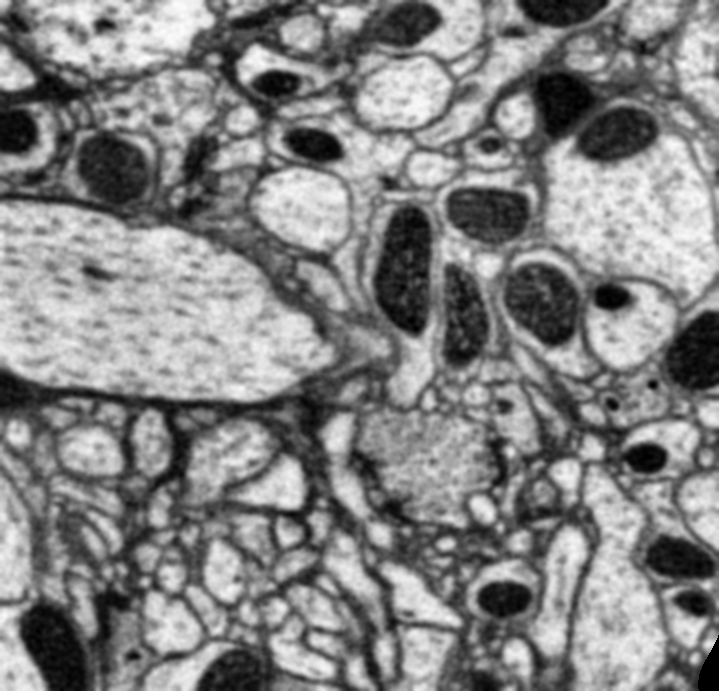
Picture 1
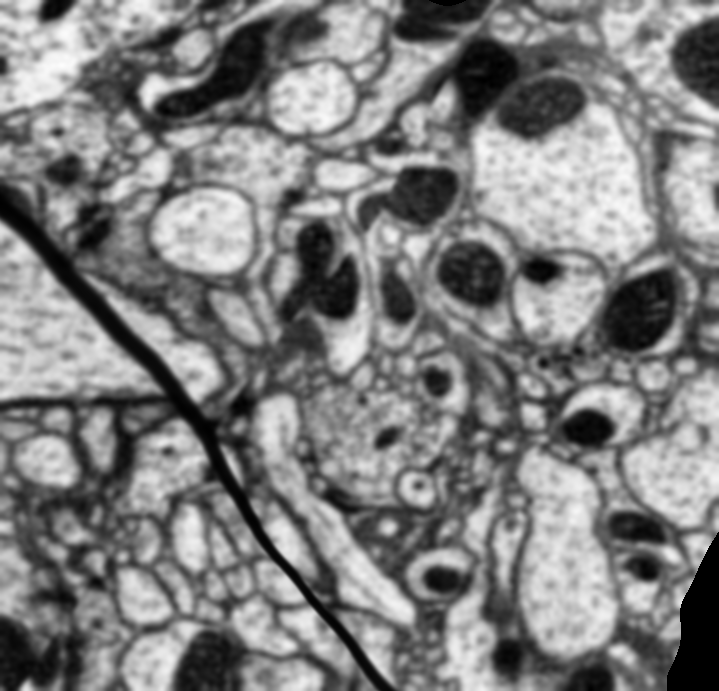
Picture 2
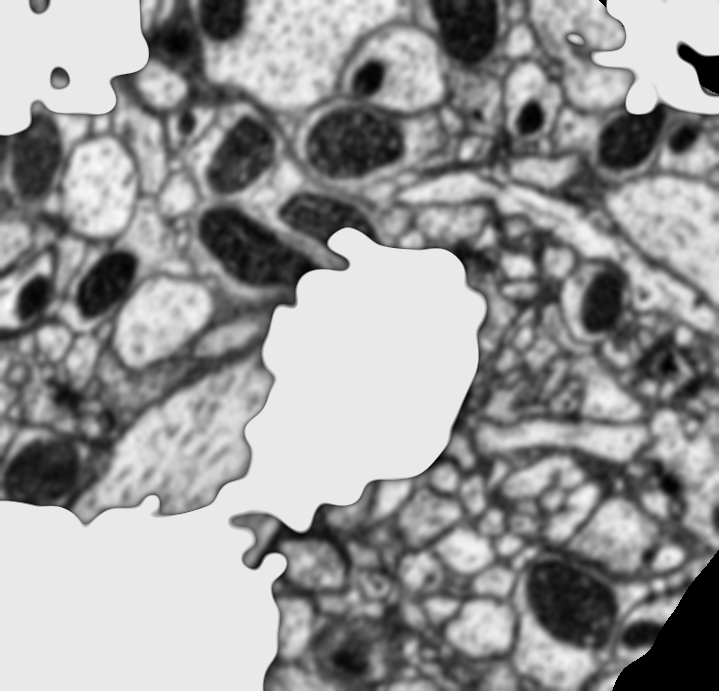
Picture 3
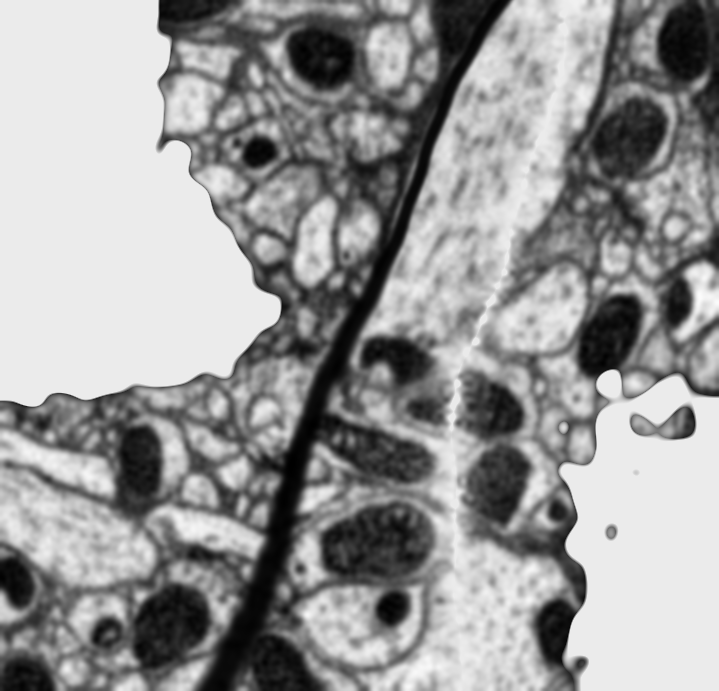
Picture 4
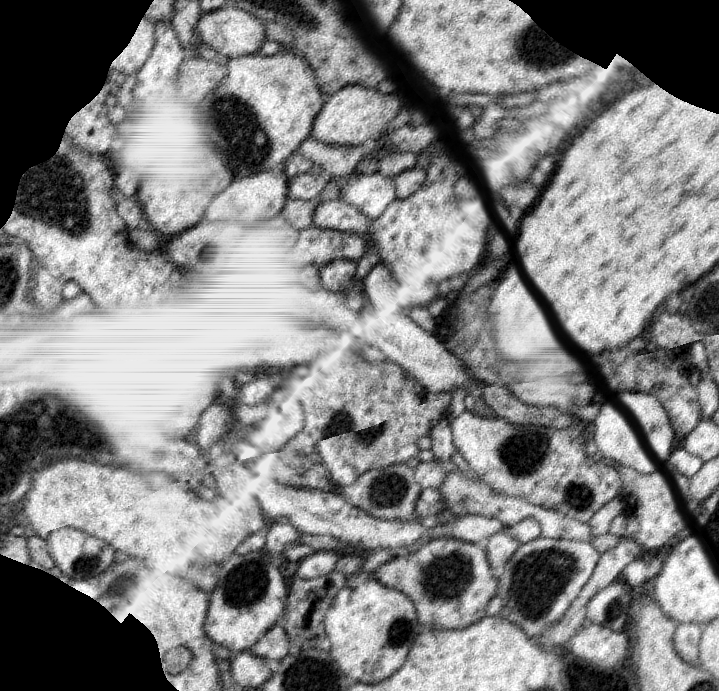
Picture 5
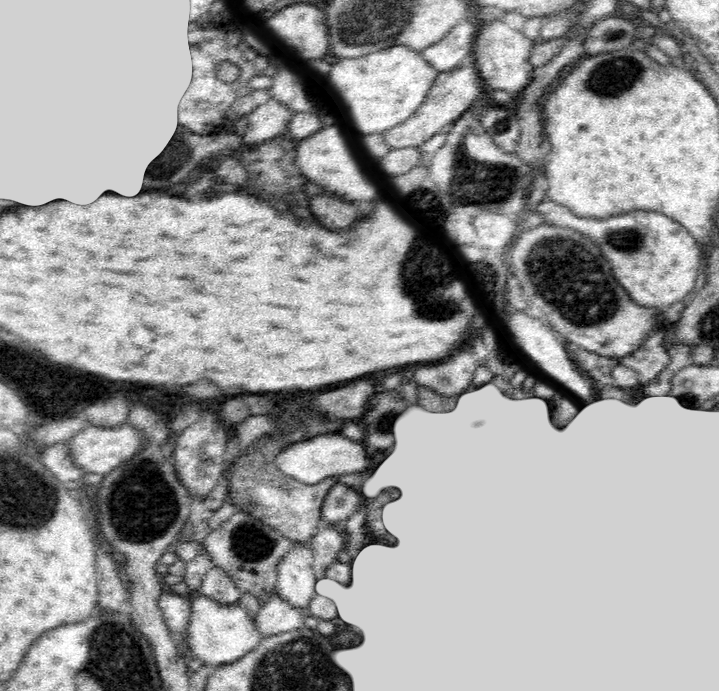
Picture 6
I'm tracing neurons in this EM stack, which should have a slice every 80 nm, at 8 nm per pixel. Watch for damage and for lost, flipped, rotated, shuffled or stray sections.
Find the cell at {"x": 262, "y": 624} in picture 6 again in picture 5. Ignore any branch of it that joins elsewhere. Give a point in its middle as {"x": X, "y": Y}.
{"x": 337, "y": 162}

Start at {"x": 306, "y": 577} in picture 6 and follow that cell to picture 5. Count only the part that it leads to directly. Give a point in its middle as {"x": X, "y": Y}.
{"x": 372, "y": 194}

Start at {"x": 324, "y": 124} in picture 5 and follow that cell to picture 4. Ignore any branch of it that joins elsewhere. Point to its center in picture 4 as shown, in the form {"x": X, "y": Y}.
{"x": 182, "y": 104}

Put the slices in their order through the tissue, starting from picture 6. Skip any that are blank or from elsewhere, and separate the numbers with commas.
6, 4, 3, 1, 2, 5

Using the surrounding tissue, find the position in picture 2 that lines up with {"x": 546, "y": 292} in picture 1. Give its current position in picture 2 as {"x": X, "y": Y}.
{"x": 476, "y": 266}

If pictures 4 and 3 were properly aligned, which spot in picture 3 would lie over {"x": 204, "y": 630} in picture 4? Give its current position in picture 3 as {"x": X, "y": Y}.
{"x": 600, "y": 132}

